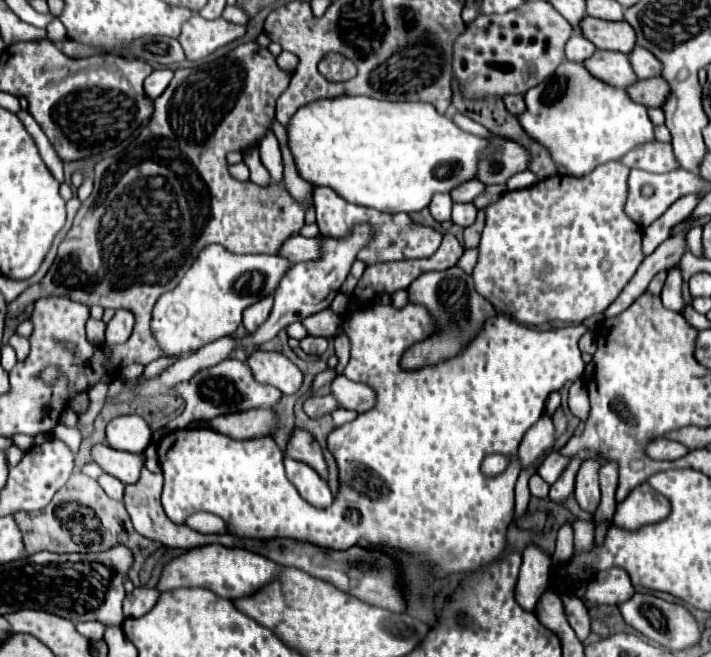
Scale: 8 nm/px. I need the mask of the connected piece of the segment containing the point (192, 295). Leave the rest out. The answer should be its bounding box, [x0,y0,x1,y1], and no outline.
[150,245,290,359]

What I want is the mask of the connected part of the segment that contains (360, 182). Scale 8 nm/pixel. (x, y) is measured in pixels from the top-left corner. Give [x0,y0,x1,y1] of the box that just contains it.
[286,95,488,213]

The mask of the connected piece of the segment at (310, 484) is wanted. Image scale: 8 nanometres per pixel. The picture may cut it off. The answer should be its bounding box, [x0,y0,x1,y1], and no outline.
[284,457,332,507]

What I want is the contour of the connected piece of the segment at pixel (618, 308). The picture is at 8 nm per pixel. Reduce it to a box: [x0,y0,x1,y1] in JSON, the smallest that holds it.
[606,233,688,317]

